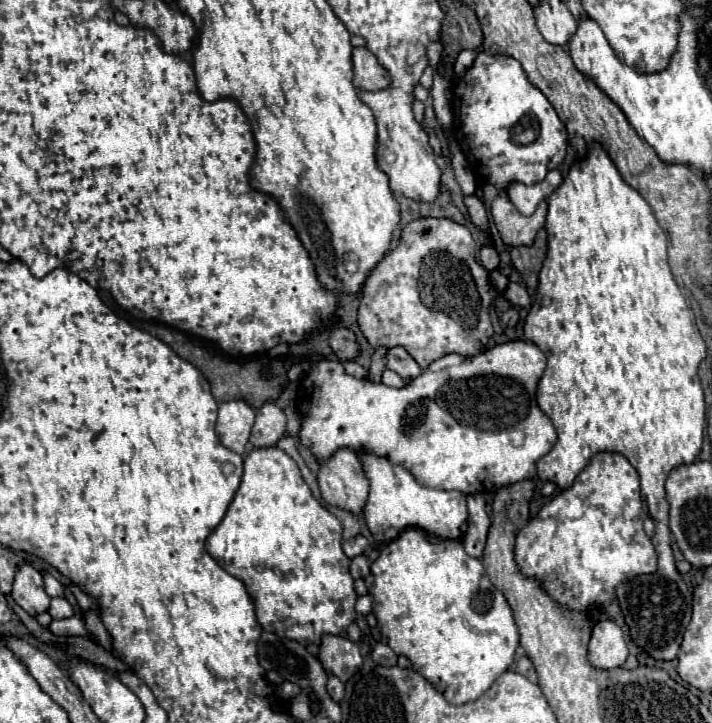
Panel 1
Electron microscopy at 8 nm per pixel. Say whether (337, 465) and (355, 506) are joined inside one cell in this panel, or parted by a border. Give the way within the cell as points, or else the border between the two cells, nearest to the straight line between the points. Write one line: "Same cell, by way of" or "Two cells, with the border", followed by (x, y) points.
Same cell, by way of (351, 489)

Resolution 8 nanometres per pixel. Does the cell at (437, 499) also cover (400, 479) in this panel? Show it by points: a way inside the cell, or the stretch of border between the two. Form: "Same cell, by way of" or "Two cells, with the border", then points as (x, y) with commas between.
Same cell, by way of (413, 500)

